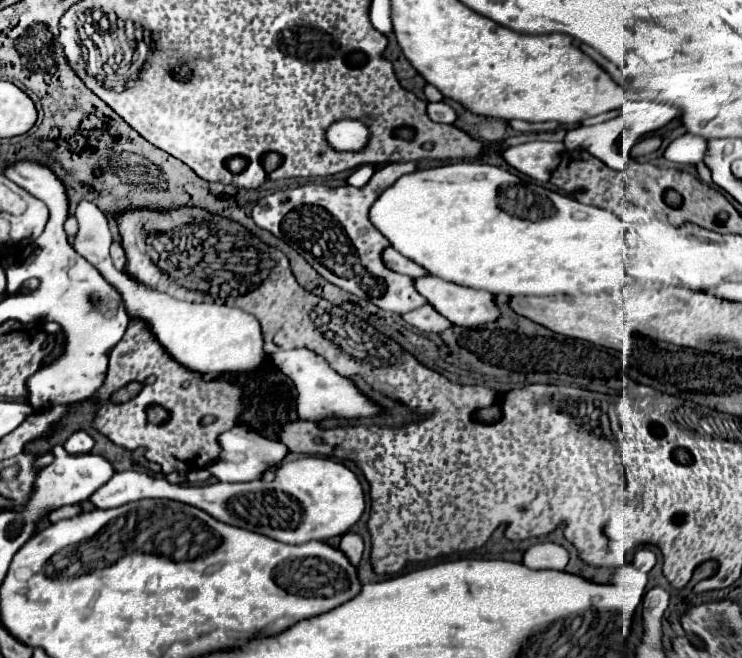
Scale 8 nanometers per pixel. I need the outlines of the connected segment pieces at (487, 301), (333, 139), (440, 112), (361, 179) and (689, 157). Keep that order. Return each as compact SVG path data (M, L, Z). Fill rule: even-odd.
M439 277L415 279L415 289L453 325L475 327L501 317L495 295L487 291L461 287Z
M339 121L327 129L327 141L337 151L359 151L367 143L367 127L359 121Z
M427 103L427 115L431 121L437 123L453 123L455 121L455 111L447 103Z
M361 165L361 167L357 167L357 169L349 175L347 183L349 183L349 185L355 185L355 187L363 187L363 183L367 183L367 179L371 179L373 173L375 173L375 167L373 167L373 165Z
M685 133L685 135L681 135L681 137L677 137L669 143L663 157L667 161L673 161L673 163L685 163L685 165L691 163L691 165L695 165L695 163L703 161L705 151L707 151L707 139L703 139L699 135Z

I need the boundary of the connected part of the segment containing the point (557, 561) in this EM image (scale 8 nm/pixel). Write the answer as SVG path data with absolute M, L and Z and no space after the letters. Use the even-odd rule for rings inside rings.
M541 541L525 549L523 553L523 565L531 569L565 569L569 561L569 551L551 541Z

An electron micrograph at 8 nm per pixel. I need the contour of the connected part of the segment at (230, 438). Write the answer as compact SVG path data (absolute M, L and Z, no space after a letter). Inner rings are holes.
M237 425L225 433L219 435L219 445L221 445L221 453L215 459L215 463L207 465L207 471L211 475L215 475L219 481L225 483L239 483L239 481L251 481L251 479L261 479L263 471L267 471L269 467L275 467L283 461L287 449L281 447L273 447L273 441L255 433L253 429L249 429L247 425ZM275 449L281 449L283 453L275 453Z

